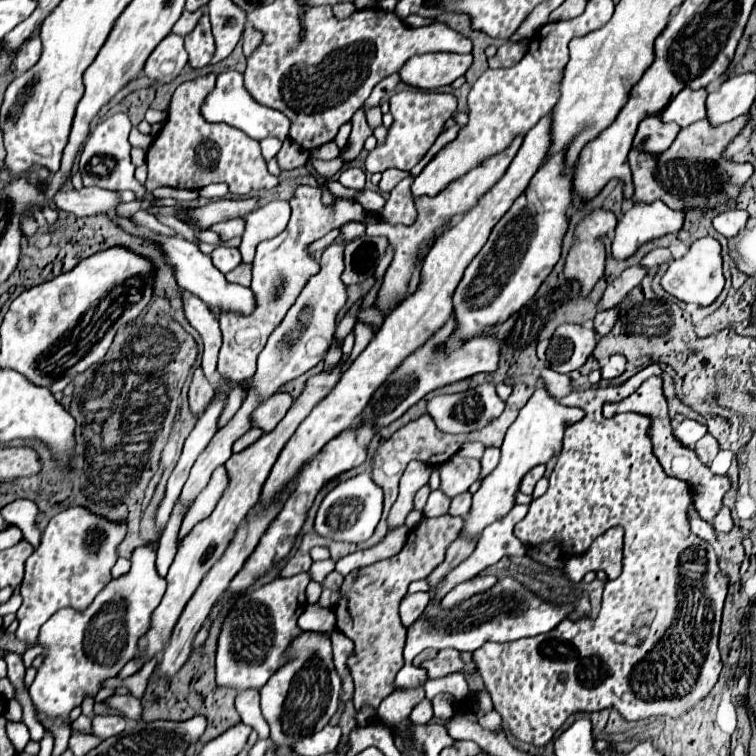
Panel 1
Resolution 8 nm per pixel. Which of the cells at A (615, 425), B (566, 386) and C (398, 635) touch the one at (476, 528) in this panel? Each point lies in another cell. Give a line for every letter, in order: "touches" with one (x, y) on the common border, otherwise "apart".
A: touches (571, 422)
B: touches (549, 392)
C: touches (462, 526)

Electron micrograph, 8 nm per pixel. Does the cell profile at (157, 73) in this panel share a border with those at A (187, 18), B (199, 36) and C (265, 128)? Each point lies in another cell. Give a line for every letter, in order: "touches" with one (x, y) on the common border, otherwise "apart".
A: touches (177, 34)
B: touches (186, 51)
C: apart

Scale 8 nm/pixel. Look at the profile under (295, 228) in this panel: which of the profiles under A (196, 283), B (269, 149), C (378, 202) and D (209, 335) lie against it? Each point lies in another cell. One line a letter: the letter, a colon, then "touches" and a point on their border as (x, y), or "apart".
A: touches (244, 313)
B: apart
C: touches (361, 203)
D: touches (221, 344)

